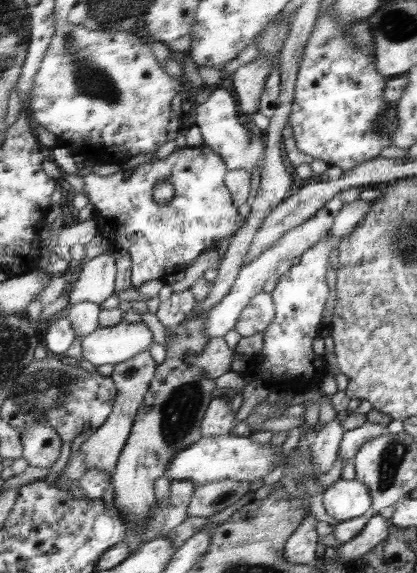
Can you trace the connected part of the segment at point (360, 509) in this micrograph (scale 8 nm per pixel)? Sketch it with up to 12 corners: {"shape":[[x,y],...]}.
{"shape":[[340,478],[323,491],[326,513],[348,521],[370,513],[364,482]]}

